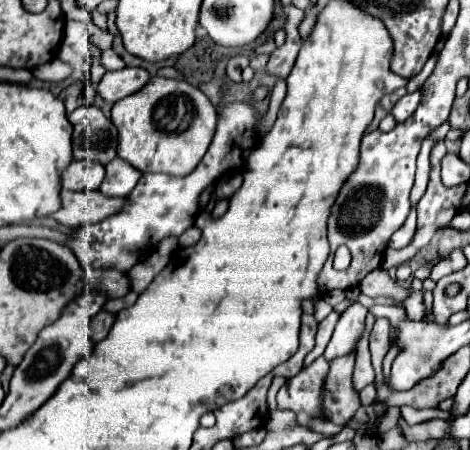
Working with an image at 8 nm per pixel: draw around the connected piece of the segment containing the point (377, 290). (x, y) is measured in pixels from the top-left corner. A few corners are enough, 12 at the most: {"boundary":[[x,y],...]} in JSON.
{"boundary":[[385,268],[371,270],[360,282],[361,294],[391,298],[403,306],[411,290]]}

